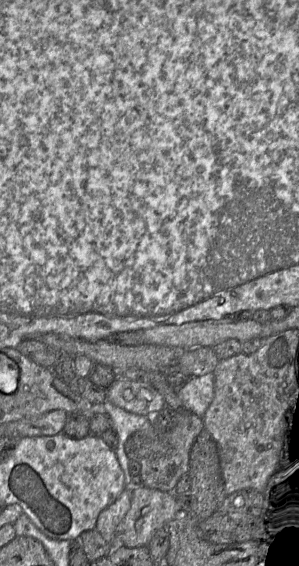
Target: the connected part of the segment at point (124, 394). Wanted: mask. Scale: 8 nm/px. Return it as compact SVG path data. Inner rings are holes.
M117 377L106 389L106 400L138 415L153 415L165 406L163 395L146 381Z

